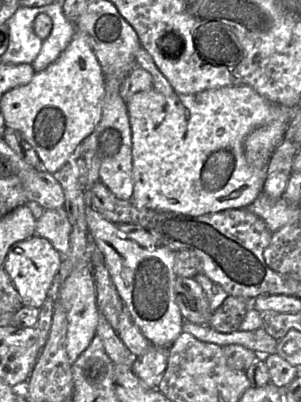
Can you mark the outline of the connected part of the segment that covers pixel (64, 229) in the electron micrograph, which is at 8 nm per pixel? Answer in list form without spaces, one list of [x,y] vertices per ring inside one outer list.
[[[64,208],[45,209],[36,219],[35,235],[46,238],[65,256],[70,248],[71,224]]]

